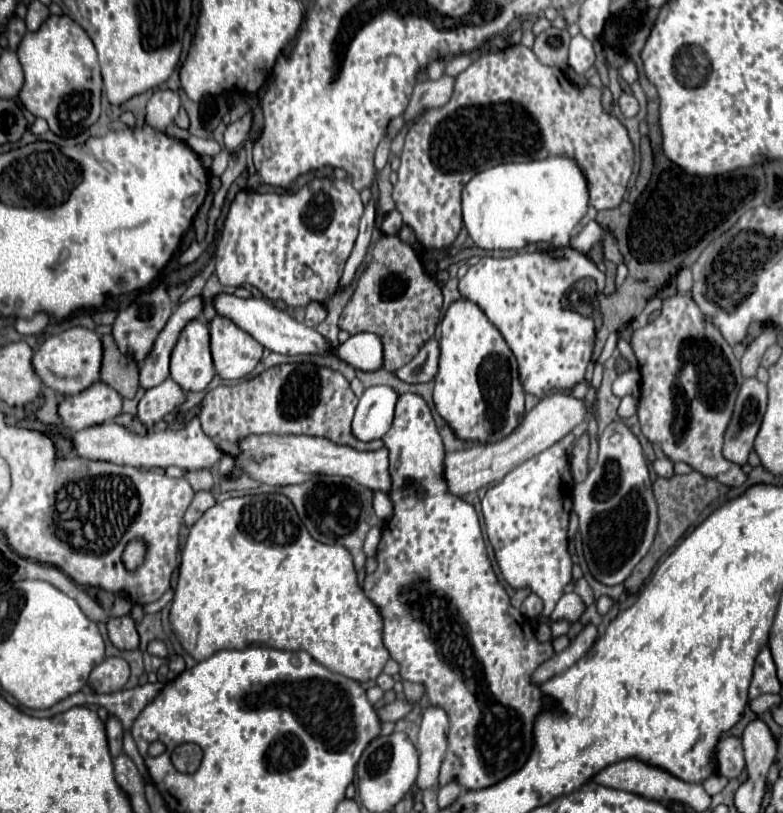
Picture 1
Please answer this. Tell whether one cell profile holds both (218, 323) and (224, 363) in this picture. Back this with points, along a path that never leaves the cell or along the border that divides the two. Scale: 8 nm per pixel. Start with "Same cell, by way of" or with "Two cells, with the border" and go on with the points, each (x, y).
Same cell, by way of (215, 348)

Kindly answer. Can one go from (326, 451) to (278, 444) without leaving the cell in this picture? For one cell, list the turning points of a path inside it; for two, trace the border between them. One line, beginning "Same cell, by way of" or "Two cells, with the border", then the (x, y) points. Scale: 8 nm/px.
Same cell, by way of (302, 443)

